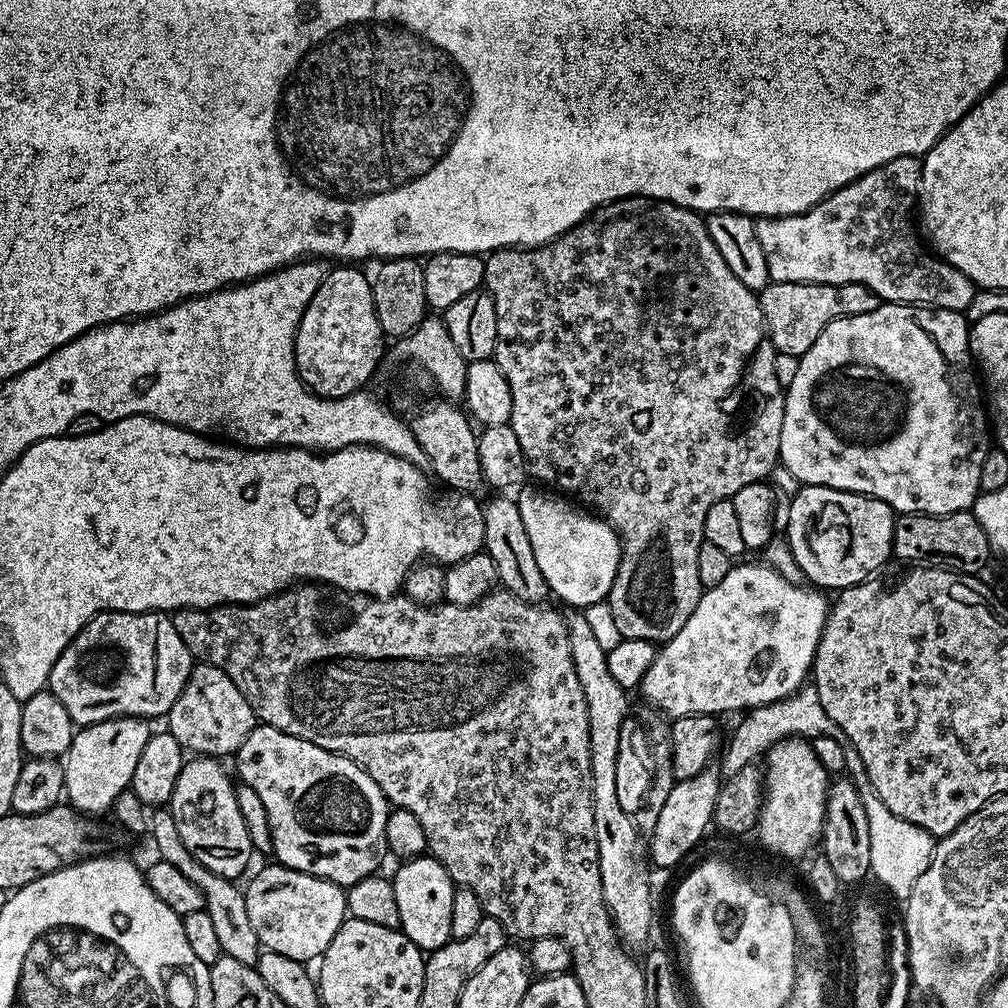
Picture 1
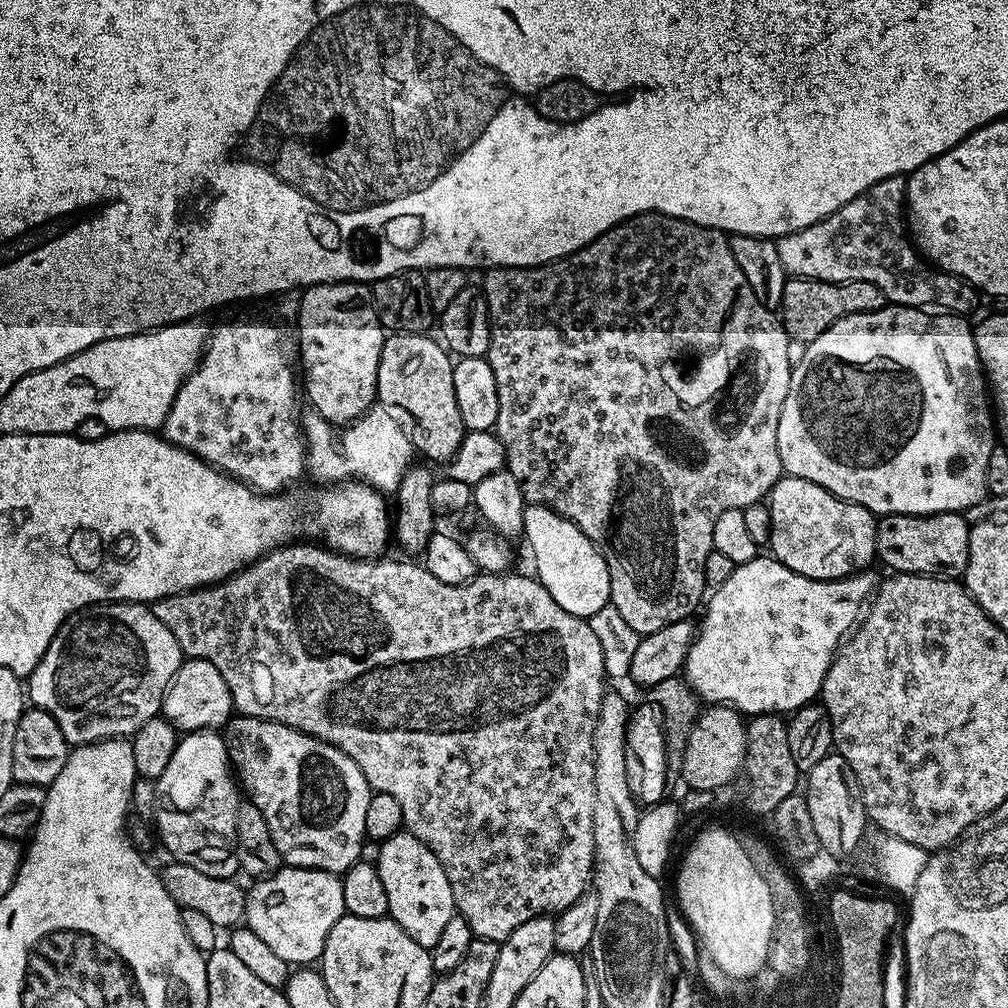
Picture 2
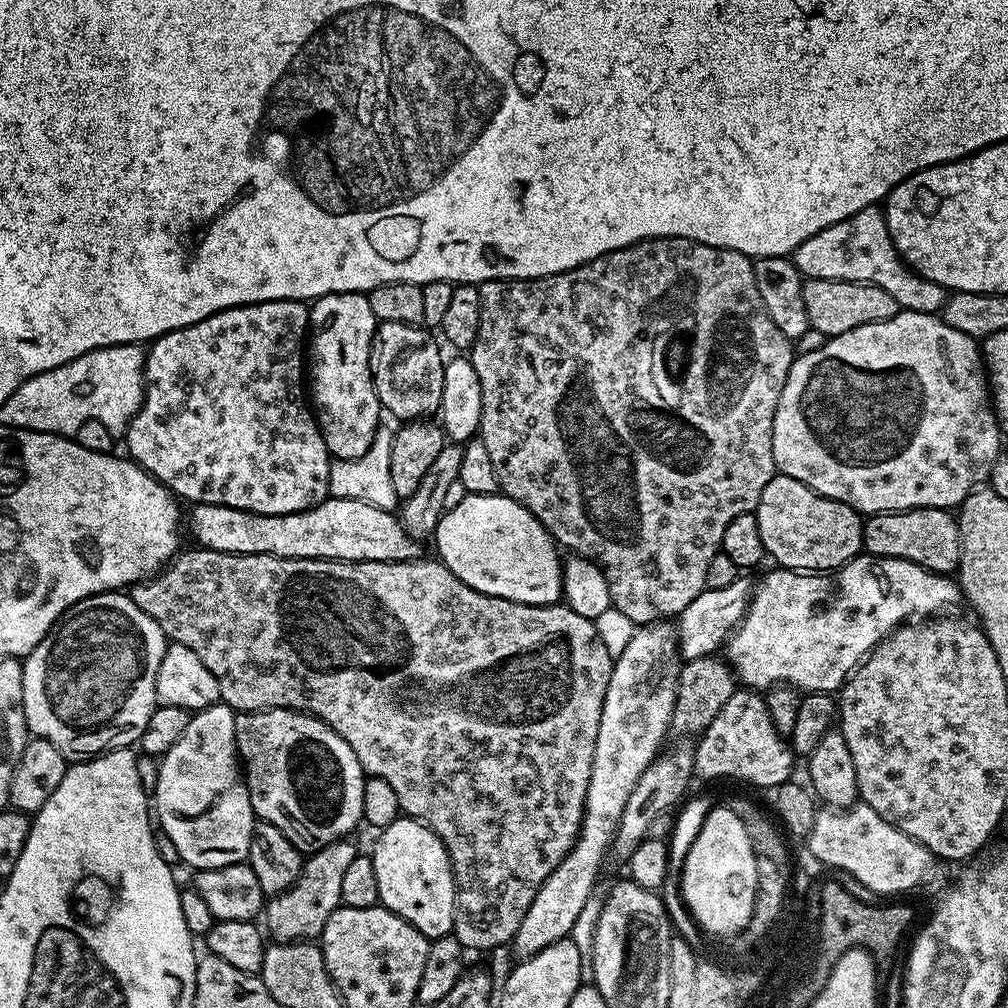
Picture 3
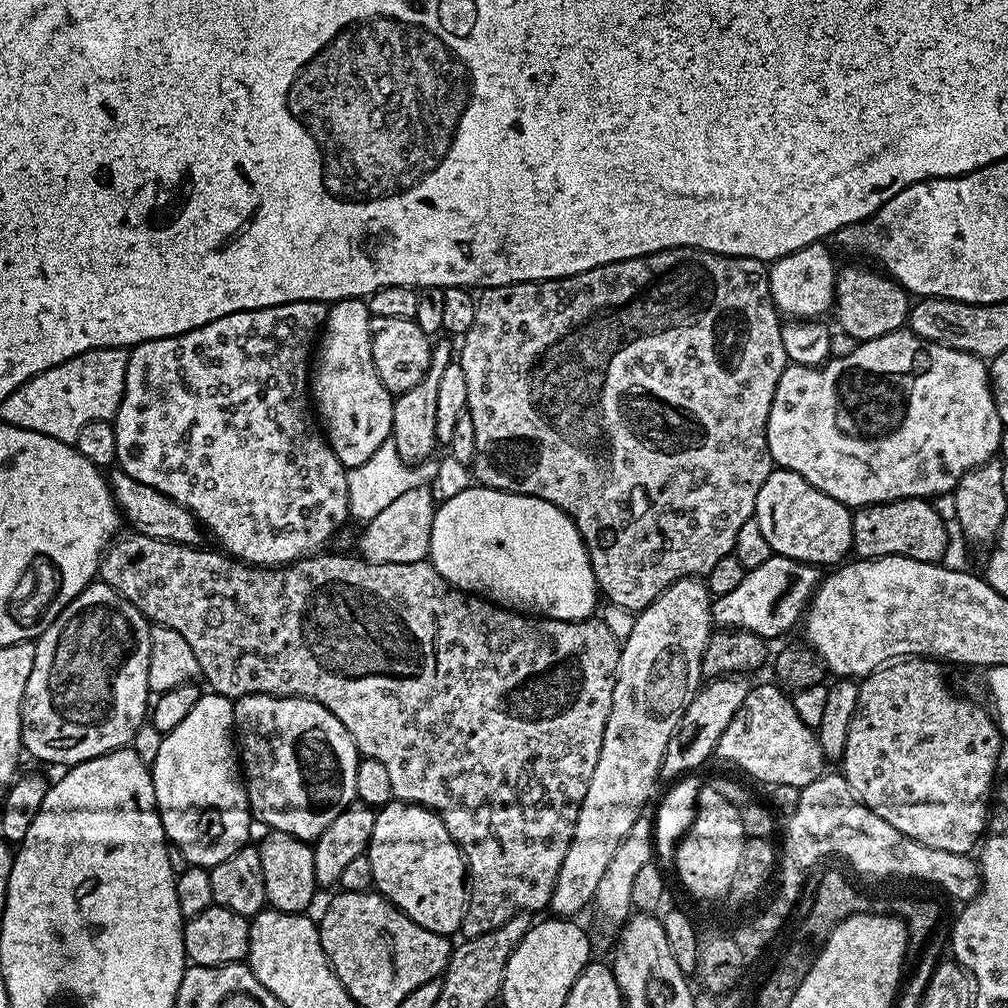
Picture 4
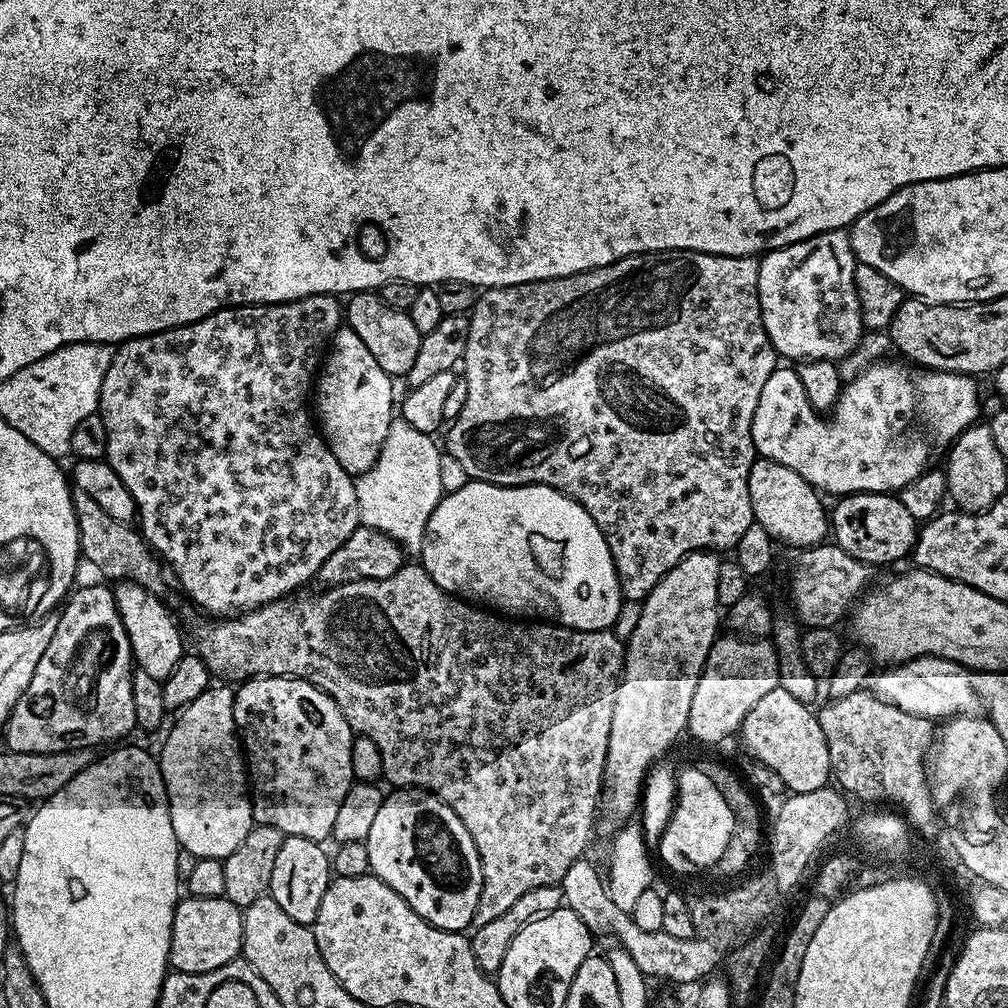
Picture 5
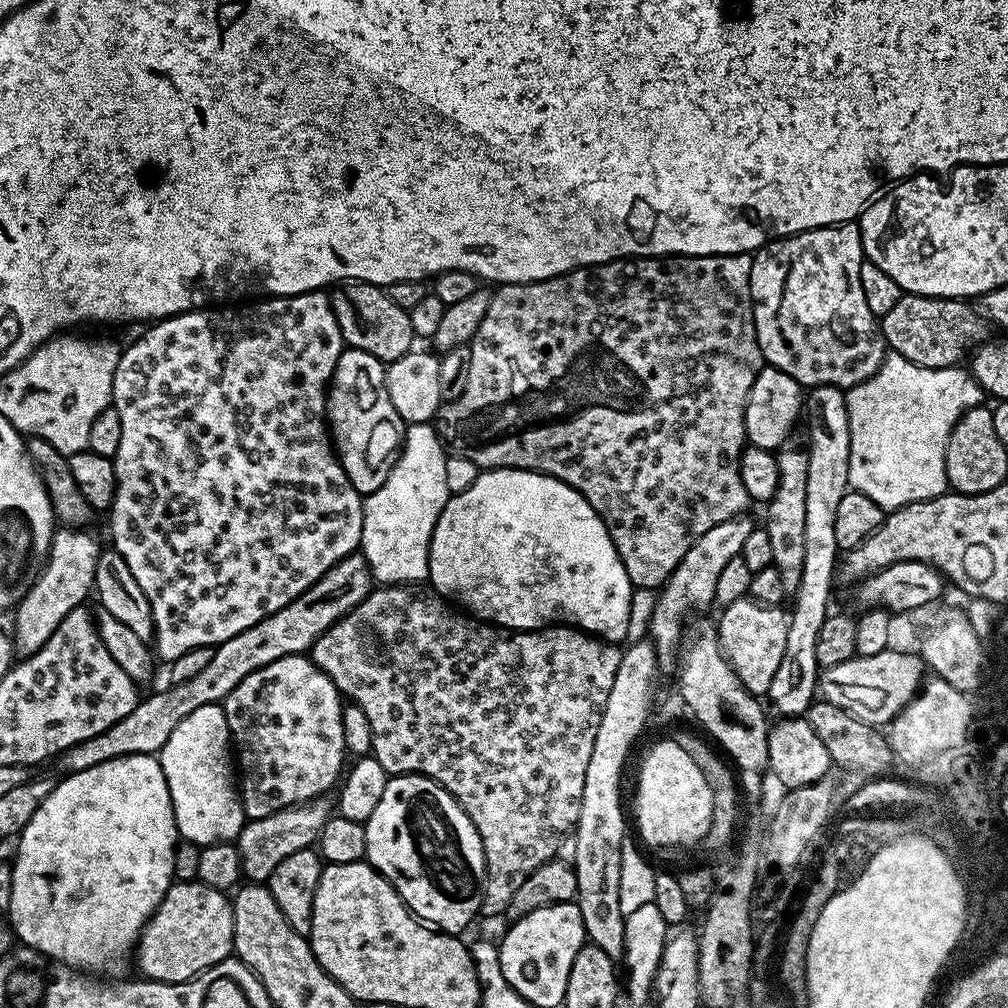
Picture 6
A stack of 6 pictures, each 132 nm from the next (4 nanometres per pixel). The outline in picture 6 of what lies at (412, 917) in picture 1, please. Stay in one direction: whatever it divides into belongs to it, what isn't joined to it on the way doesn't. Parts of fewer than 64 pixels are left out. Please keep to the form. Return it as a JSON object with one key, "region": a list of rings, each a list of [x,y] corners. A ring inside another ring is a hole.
{"region":[[[413,772],[405,776],[391,777],[386,782],[386,791],[382,793],[382,798],[378,802],[378,807],[374,809],[374,814],[370,814],[370,818],[364,824],[364,829],[366,830],[367,863],[371,864],[381,876],[387,878],[395,886],[396,893],[404,899],[404,905],[418,919],[441,932],[449,934],[463,933],[463,928],[472,919],[477,919],[480,903],[482,902],[482,894],[484,893],[484,851],[482,850],[482,838],[478,834],[474,822],[470,822],[470,818],[462,810],[462,806],[438,782],[434,782],[425,776],[416,776]]]}

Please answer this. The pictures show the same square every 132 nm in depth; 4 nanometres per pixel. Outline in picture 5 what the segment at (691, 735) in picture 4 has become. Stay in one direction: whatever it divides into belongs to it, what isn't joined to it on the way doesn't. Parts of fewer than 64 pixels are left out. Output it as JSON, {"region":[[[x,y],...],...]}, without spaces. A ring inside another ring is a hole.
{"region":[[[721,635],[713,642],[690,702],[686,732],[700,744],[720,744],[727,736],[735,737],[746,714],[754,710],[754,705],[765,694],[780,686],[778,654],[771,639],[727,635]]]}

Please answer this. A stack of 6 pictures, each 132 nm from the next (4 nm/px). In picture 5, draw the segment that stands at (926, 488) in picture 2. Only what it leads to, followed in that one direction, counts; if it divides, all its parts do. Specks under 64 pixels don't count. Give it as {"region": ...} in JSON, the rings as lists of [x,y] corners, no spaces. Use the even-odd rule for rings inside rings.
{"region":[[[884,358],[872,364],[866,371],[859,373],[853,381],[845,383],[840,390],[839,402],[836,403],[834,411],[827,418],[816,411],[810,398],[806,396],[806,390],[802,390],[802,382],[798,378],[795,367],[777,366],[770,374],[770,378],[766,378],[766,386],[762,386],[762,398],[758,400],[758,410],[754,412],[752,437],[754,438],[757,457],[773,460],[782,466],[790,466],[790,470],[794,470],[794,474],[802,474],[802,478],[806,478],[806,482],[810,482],[813,488],[824,494],[829,492],[832,498],[851,496],[854,492],[890,492],[896,494],[914,483],[921,475],[929,471],[931,464],[928,463],[932,460],[932,447],[935,444],[951,445],[953,441],[959,439],[963,432],[981,419],[980,392],[976,389],[977,381],[973,377],[962,375],[960,372],[934,372],[931,368],[913,366],[911,363],[901,362],[899,359],[896,359],[897,361],[892,359]]]}

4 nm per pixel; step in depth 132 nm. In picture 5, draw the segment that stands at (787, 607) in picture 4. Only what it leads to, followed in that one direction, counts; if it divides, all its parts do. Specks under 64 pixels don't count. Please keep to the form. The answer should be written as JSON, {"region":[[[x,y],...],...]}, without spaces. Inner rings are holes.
{"region":[[[834,542],[817,544],[809,548],[792,572],[792,604],[801,625],[810,628],[836,628],[839,620],[851,613],[860,597],[868,591],[869,565],[846,554]]]}

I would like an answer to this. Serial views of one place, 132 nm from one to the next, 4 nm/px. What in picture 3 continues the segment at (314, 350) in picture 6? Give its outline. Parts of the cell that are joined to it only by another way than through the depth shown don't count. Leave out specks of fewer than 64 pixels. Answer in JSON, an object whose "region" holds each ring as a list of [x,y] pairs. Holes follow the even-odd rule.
{"region":[[[271,300],[261,304],[244,304],[240,308],[227,308],[194,326],[167,332],[151,341],[144,357],[144,400],[134,414],[126,433],[127,455],[144,468],[155,480],[166,485],[173,496],[192,504],[234,506],[254,514],[294,514],[328,499],[328,479],[332,460],[320,433],[309,397],[306,395],[306,341],[310,336],[307,303],[299,300]]]}

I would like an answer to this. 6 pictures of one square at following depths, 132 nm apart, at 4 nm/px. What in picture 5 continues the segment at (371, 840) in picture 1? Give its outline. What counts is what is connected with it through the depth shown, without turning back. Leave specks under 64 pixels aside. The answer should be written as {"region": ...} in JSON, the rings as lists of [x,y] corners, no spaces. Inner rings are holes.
{"region":[[[254,676],[235,689],[234,722],[246,753],[246,776],[250,781],[252,818],[256,824],[274,826],[285,836],[324,842],[334,830],[334,818],[342,798],[352,788],[350,746],[354,735],[342,710],[321,688],[292,676]]]}

